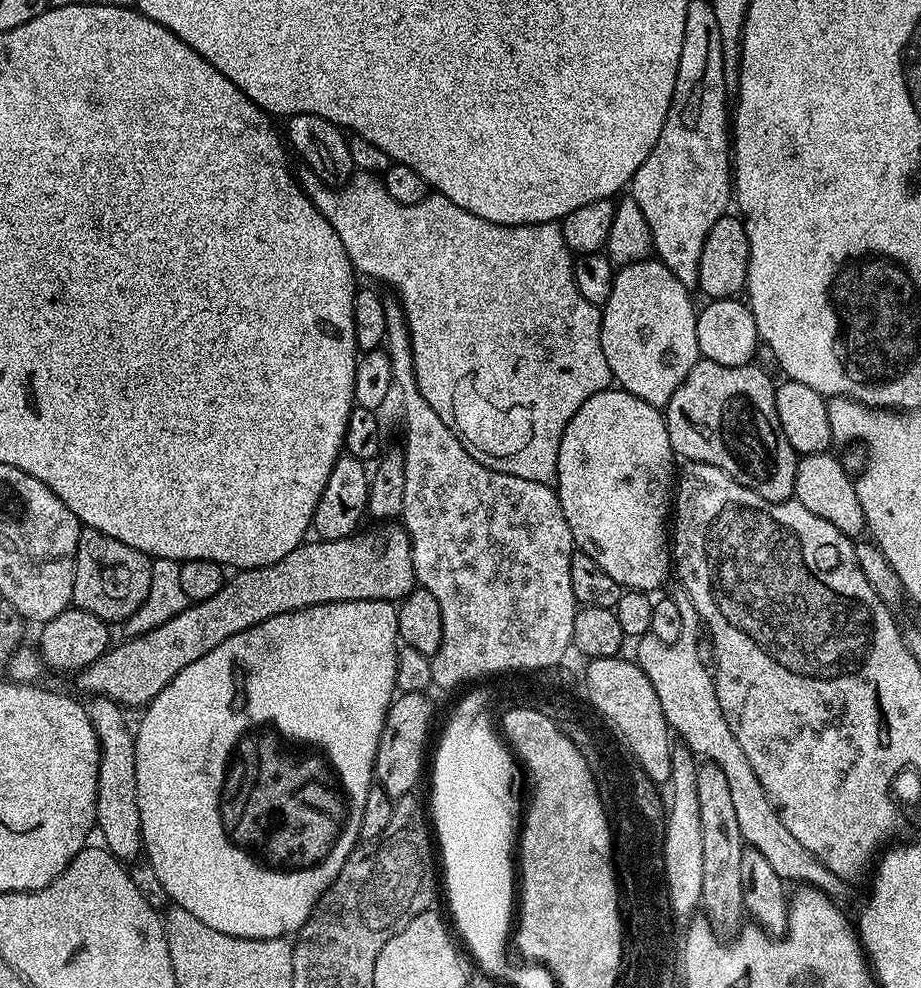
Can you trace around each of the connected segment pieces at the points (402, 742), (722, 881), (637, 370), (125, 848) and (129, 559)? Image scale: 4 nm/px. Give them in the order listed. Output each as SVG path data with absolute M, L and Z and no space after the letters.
M423 692L399 693L393 699L384 719L378 750L375 752L373 773L379 787L393 798L407 795L412 790L412 784L421 776L423 766L425 769L425 746L434 716L434 706L429 698L430 696Z
M701 763L697 770L697 784L703 837L702 912L717 933L736 934L742 927L740 919L746 916L742 898L742 854L746 845L742 830L738 830L738 817L726 774L722 774L716 764Z
M649 258L633 264L625 264L614 278L610 298L602 306L600 333L602 334L602 354L610 362L612 379L625 392L642 398L642 402L663 409L670 402L674 390L682 386L686 374L701 359L698 350L698 330L696 329L697 305L692 305L690 290L674 274L670 274L661 260Z
M91 697L85 708L99 740L99 778L96 795L96 826L101 830L105 847L119 860L127 860L143 849L141 816L137 802L136 739L126 726L123 709L116 701L104 697Z
M81 527L76 551L76 569L74 570L74 590L72 604L86 610L105 622L123 622L142 606L150 590L150 566L152 560L138 550L118 542L93 528Z

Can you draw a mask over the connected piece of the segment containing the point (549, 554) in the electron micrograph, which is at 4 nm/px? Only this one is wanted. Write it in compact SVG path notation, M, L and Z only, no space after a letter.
M404 376L404 388L408 388L408 410L402 414L404 421L404 442L402 449L405 458L406 490L403 495L404 511L402 513L402 527L408 533L412 542L412 568L416 571L416 582L419 587L430 590L434 598L438 598L438 606L442 610L442 646L430 658L432 661L432 682L438 689L456 688L467 680L487 678L490 671L495 668L515 667L516 665L541 665L551 664L556 657L566 654L568 647L573 645L574 622L578 605L574 598L574 590L570 586L570 562L574 545L570 526L566 526L566 514L562 514L560 499L556 496L555 487L552 484L542 482L526 482L526 478L514 478L514 474L502 474L498 470L490 470L478 462L462 446L462 442L434 414L434 406L422 398L422 394L416 396L412 392L412 384L408 384L408 376Z

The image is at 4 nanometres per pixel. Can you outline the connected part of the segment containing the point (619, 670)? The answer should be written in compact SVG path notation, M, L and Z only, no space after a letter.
M623 655L589 659L582 688L585 693L588 691L586 699L591 707L605 721L608 719L613 724L608 723L626 745L631 759L655 784L664 786L671 778L671 752L674 740L662 714L662 702L658 702L658 694L654 694L654 686L650 686L650 678L646 678L635 659L624 659Z

